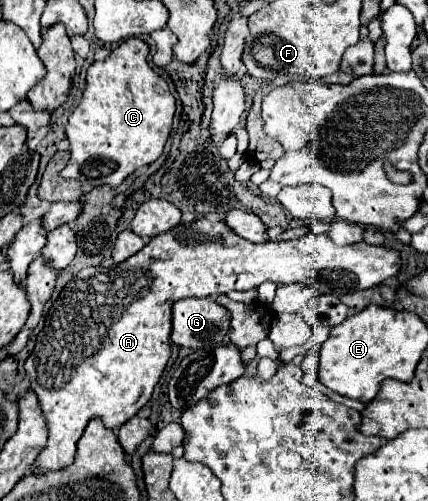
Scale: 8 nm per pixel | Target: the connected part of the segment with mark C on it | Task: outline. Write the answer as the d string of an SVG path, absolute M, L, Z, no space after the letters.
M128 38L104 62L94 62L86 74L86 90L82 102L70 114L66 124L66 138L70 140L70 160L62 170L64 178L74 178L90 186L120 186L122 180L136 172L140 166L154 162L170 136L172 118L176 112L176 100L166 84L166 80L154 72L148 64L150 46L140 38Z

